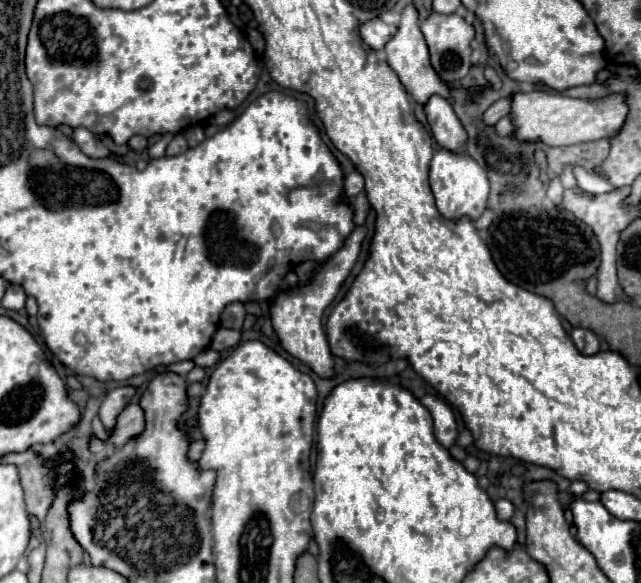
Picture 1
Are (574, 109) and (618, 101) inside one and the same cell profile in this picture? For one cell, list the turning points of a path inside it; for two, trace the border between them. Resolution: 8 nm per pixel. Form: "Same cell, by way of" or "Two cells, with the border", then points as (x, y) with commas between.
Same cell, by way of (596, 109)

